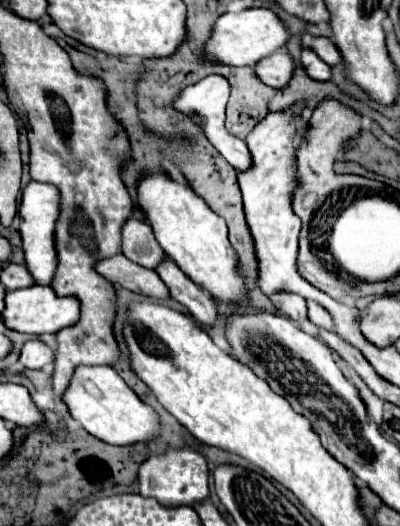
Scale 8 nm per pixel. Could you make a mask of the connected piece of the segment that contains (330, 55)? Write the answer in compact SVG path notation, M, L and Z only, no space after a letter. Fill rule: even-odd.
M312 38L308 42L308 46L320 56L324 58L324 62L328 62L330 66L336 66L336 64L342 64L342 54L340 50L336 50L336 44L330 40L330 38Z

